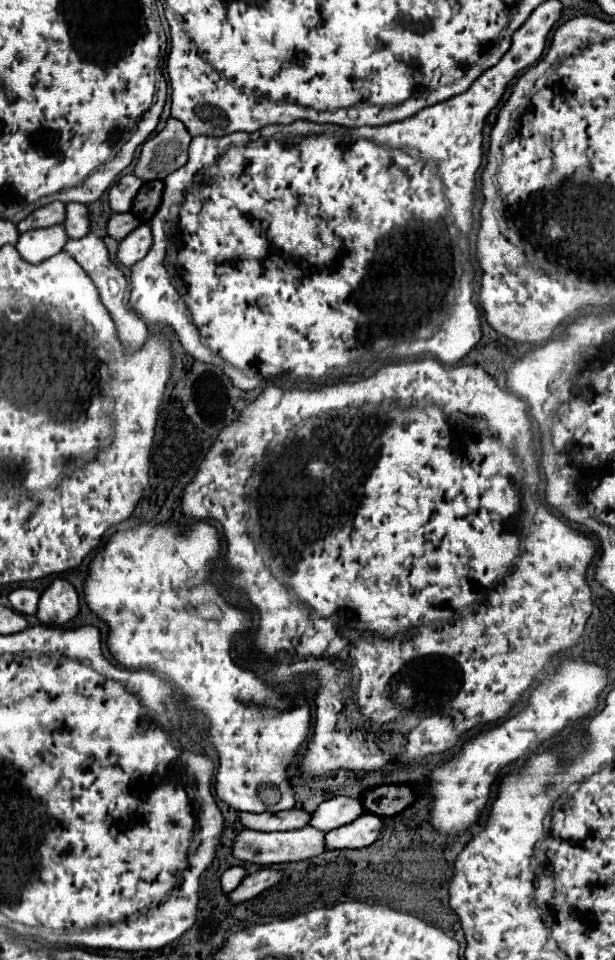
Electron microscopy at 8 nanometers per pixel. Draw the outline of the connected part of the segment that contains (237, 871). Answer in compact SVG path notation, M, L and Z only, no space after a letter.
M232 866L232 868L228 868L228 870L222 874L222 892L224 892L224 894L232 892L232 890L242 882L244 876L246 876L244 868L240 868L240 866Z

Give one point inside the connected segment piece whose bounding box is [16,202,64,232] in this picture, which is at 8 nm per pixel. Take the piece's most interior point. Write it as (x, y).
(53, 213)

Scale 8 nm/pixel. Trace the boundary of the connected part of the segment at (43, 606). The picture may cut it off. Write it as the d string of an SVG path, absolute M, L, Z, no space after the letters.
M54 580L42 594L36 618L48 626L62 626L78 614L78 594L66 580Z

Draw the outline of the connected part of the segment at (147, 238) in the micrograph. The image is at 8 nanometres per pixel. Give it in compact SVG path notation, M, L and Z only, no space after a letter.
M140 224L136 230L132 230L120 244L116 252L116 260L122 266L132 266L134 262L142 260L152 246L152 232L148 224Z

